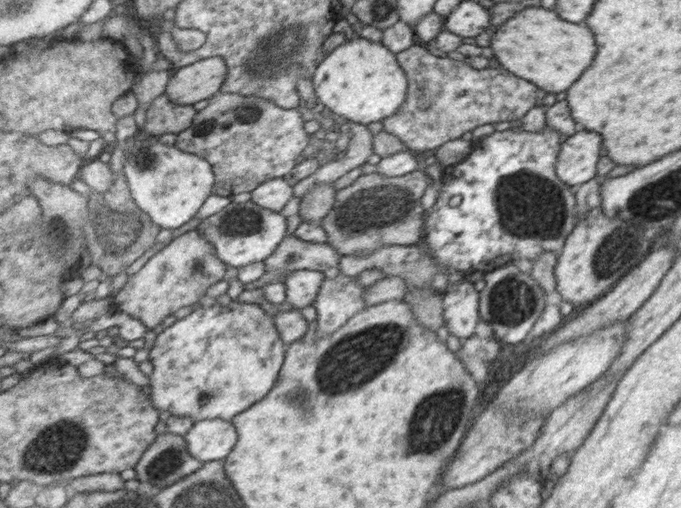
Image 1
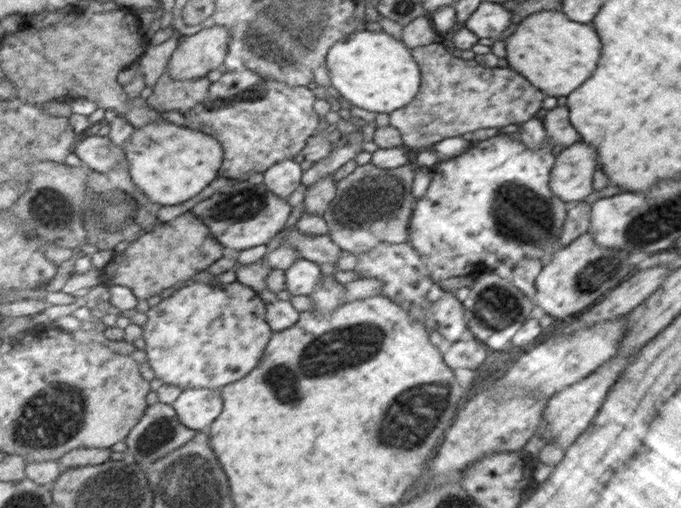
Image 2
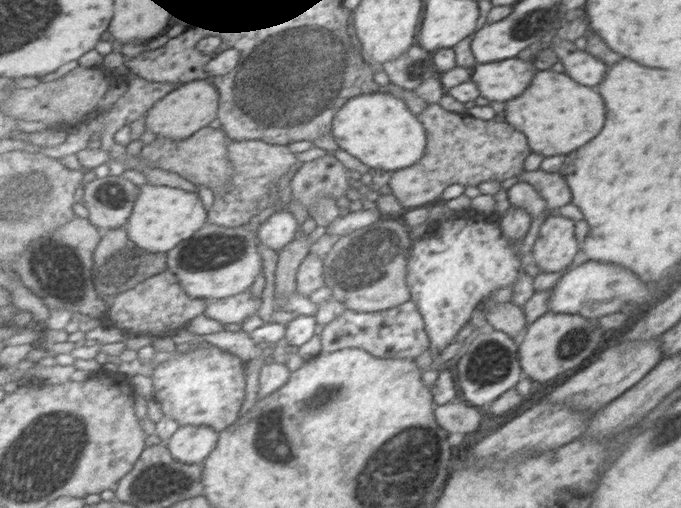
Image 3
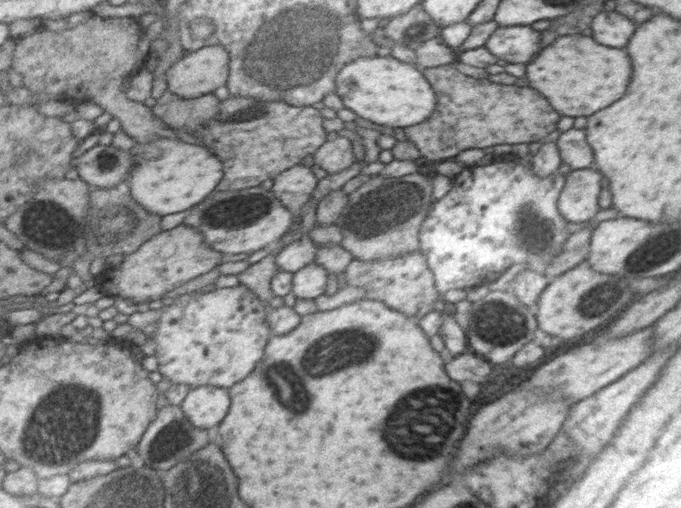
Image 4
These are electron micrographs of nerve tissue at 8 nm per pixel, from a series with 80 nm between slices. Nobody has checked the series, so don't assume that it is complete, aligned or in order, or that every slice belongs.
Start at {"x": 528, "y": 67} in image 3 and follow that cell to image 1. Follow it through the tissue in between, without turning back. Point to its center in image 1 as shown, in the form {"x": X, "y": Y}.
{"x": 471, "y": 19}

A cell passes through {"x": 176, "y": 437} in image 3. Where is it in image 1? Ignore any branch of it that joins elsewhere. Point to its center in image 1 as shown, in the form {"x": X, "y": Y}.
{"x": 212, "y": 440}

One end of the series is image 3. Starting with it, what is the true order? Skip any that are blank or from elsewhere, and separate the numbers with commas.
3, 4, 2, 1

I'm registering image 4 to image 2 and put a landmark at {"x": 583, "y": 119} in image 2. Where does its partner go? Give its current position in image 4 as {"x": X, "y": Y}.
{"x": 600, "y": 141}

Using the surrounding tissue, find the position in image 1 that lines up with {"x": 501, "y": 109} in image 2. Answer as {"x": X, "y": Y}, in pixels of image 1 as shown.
{"x": 499, "y": 107}

